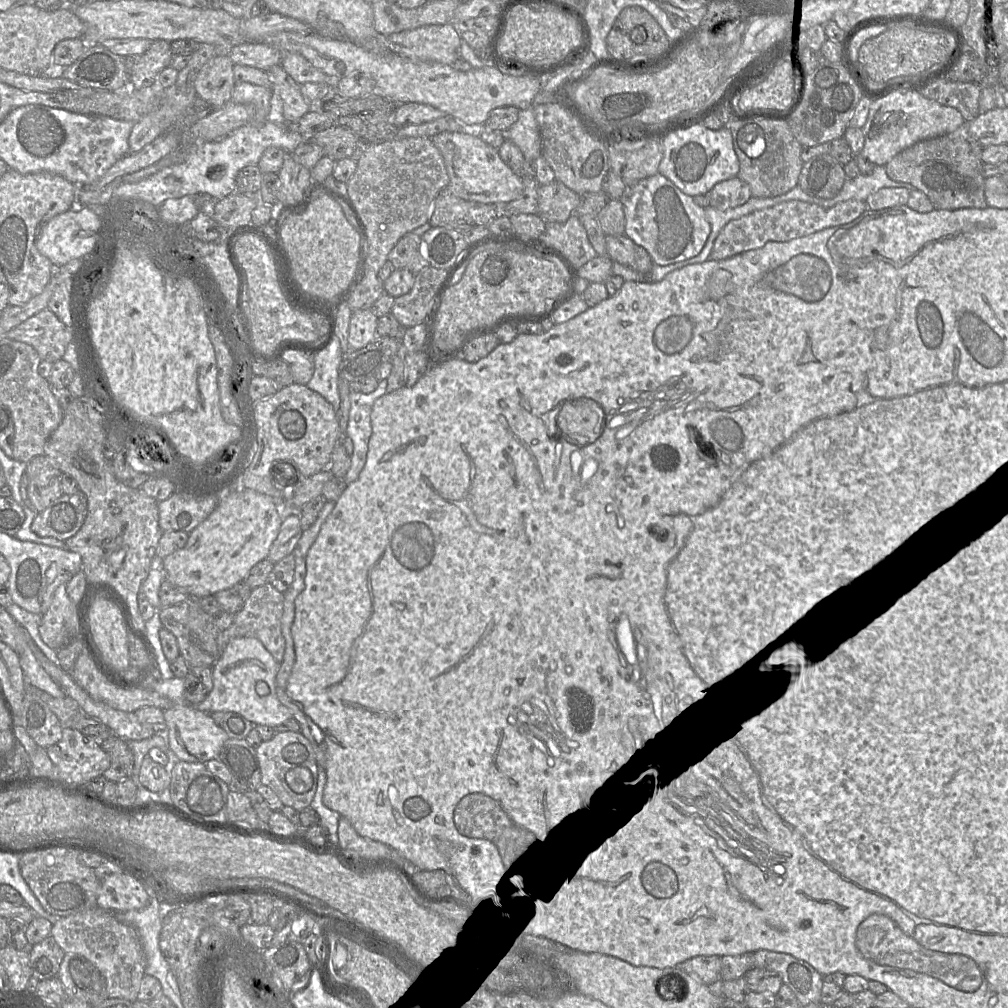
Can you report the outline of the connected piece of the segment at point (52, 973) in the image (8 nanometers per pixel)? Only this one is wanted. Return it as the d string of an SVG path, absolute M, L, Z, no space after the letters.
M51 935L28 949L31 976L41 980L57 977L65 952Z

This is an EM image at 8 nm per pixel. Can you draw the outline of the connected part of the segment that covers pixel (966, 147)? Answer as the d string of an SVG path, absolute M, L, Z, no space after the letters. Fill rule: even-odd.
M964 123L953 132L917 142L904 149L884 167L891 180L908 183L924 193L934 209L984 209L987 204L984 195L985 178L981 173L983 148L971 136L967 123Z

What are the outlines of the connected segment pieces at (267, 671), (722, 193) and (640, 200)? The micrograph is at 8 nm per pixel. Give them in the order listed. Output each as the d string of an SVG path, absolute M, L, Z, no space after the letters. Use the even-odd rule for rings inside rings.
M253 637L232 639L212 667L213 689L195 707L206 714L235 712L254 725L276 727L293 717L289 708L279 701L276 694L276 676L279 668L280 663L258 639ZM258 681L266 683L271 692L270 695L259 696L255 688Z
M738 176L715 184L705 195L709 205L721 211L743 205L752 197L749 185Z
M659 172L640 180L632 187L626 187L619 199L625 215L625 235L635 244L643 247L656 265L666 266L684 261L699 254L711 231L705 209L698 206L693 197L684 194L672 181Z

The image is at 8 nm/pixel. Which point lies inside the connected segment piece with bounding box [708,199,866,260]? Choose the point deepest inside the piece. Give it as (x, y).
(787, 220)

